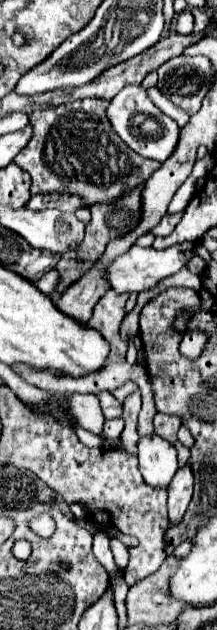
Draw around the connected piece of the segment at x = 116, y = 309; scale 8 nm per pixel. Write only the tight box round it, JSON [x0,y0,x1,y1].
[88,290,128,360]

